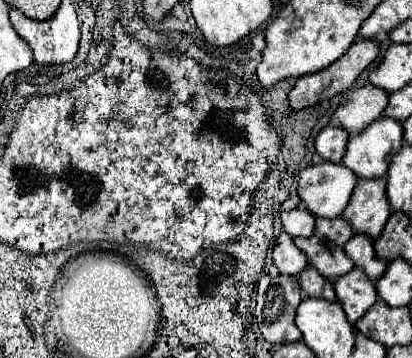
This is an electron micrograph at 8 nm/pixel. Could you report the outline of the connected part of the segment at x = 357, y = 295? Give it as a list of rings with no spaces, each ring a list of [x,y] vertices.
[[[352,268],[348,274],[340,276],[334,284],[334,290],[352,324],[362,318],[378,300],[374,282],[364,274],[362,268]]]

